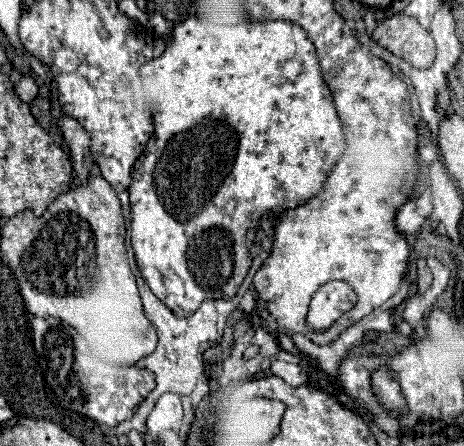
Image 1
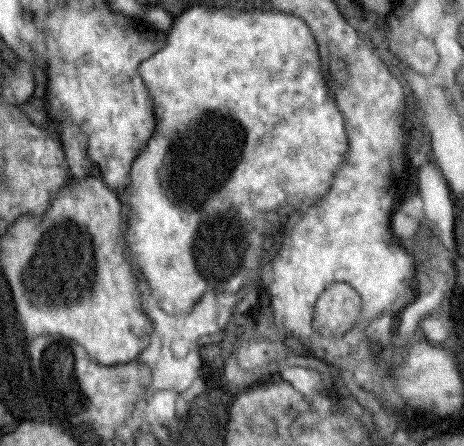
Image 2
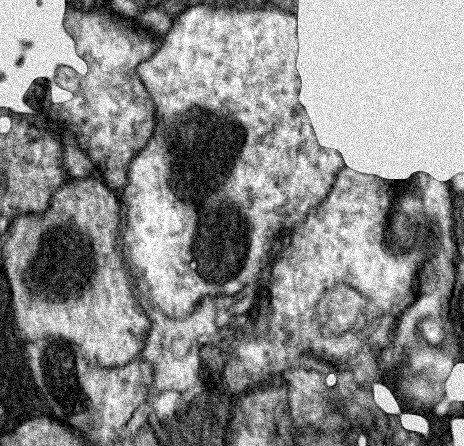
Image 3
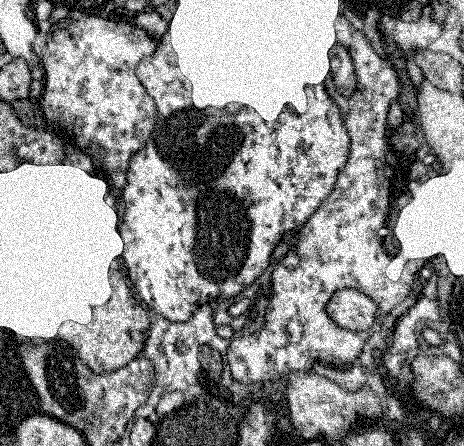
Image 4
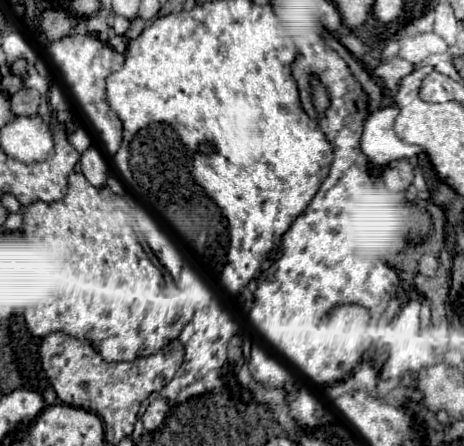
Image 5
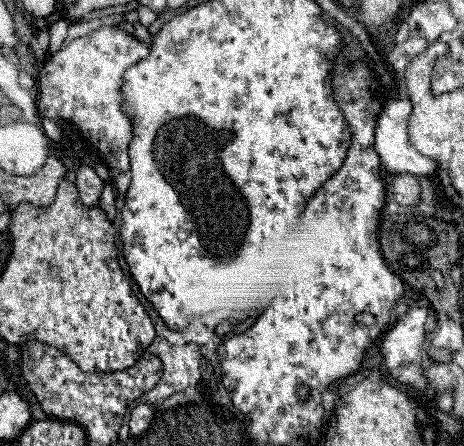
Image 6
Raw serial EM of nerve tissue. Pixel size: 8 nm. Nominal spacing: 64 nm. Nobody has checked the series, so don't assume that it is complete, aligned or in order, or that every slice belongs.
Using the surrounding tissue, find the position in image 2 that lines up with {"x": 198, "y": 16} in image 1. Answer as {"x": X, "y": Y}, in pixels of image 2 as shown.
{"x": 201, "y": 7}

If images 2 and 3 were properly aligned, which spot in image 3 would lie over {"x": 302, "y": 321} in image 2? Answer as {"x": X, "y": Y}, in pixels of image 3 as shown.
{"x": 302, "y": 321}

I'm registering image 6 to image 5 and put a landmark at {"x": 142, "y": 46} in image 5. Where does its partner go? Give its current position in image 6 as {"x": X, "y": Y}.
{"x": 170, "y": 36}

